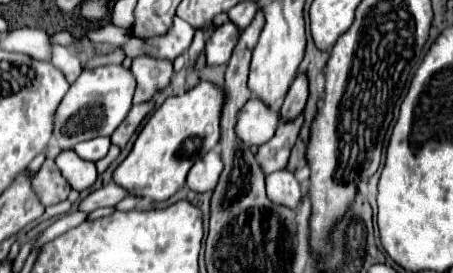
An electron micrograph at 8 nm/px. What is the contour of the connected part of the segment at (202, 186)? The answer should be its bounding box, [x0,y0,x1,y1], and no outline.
[186,149,224,193]

